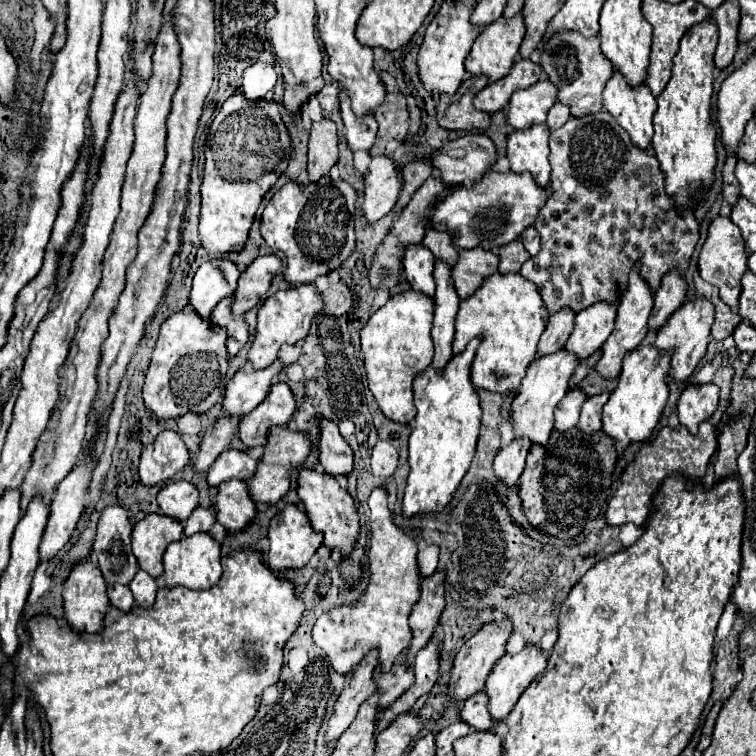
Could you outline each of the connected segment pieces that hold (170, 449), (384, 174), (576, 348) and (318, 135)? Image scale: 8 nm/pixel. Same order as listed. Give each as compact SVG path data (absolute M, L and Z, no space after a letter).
M164 430L152 444L142 450L140 458L140 480L142 484L158 484L174 478L190 460L188 448L178 432Z
M376 156L364 172L364 220L368 224L384 218L396 204L402 182L398 170L388 156Z
M592 304L592 308L578 312L574 330L564 348L568 348L568 352L572 352L578 360L586 360L590 354L600 350L604 340L610 336L614 318L616 308L608 308L608 304Z
M332 120L314 122L308 140L308 180L318 182L338 160L338 136Z

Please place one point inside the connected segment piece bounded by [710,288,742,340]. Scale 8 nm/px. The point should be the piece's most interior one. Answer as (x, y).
(726, 320)

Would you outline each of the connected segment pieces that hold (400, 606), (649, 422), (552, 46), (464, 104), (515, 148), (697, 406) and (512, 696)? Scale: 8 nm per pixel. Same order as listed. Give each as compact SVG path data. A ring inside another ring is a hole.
M376 488L368 498L368 506L370 582L358 598L358 602L354 602L352 606L338 606L328 610L324 618L318 618L312 628L314 644L324 650L332 668L344 676L350 674L370 650L378 650L378 662L382 672L388 672L392 668L396 656L402 654L412 640L408 616L420 596L420 576L416 564L418 544L414 536L404 534L398 526L392 524L392 512L388 510L386 490Z
M638 346L636 350L624 356L622 372L618 376L618 386L614 388L610 398L604 392L604 394L588 398L582 404L578 430L588 436L598 432L600 430L600 408L604 406L602 430L616 442L616 446L626 450L630 442L644 442L654 432L658 418L666 406L666 400L668 400L666 380L668 380L668 354L656 350L654 346Z
M562 32L548 36L544 40L544 50L540 54L542 68L548 72L550 82L558 86L558 102L570 106L574 118L596 114L602 110L602 90L612 78L614 68L604 60L600 52L600 38L584 38L578 32Z
M472 76L464 80L456 96L440 96L436 108L436 120L446 130L486 130L490 126L490 114L472 106L474 96L488 84L486 76Z
M546 124L526 128L524 132L512 132L508 136L506 154L512 172L530 172L540 188L546 188L550 182L548 136L550 128Z
M688 384L678 400L678 418L680 424L686 426L692 434L698 432L698 424L708 420L720 398L720 388L716 384Z
M526 646L522 652L518 652L518 654L514 654L514 656L508 656L508 654L506 654L506 656L502 656L502 658L494 664L494 668L492 668L492 672L490 672L488 680L486 680L486 686L484 686L484 692L486 692L486 696L488 696L488 712L490 712L492 720L500 722L500 720L504 720L504 718L510 714L510 710L512 710L514 704L518 702L520 694L528 688L528 684L530 684L540 672L544 672L546 660L548 660L548 654L546 654L546 652L538 650L536 646Z

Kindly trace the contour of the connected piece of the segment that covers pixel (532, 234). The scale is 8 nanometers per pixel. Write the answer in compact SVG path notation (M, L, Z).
M532 226L522 232L520 242L524 244L524 248L526 248L526 252L528 252L530 256L536 256L536 254L540 252L540 236L536 236L536 230L534 230Z

